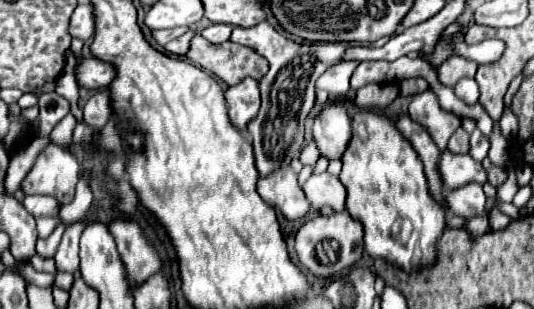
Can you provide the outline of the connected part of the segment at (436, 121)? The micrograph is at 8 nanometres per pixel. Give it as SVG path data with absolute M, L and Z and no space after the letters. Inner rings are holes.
M425 90L423 94L413 96L409 104L409 114L415 122L423 124L429 130L439 150L447 148L451 134L461 126L461 118L457 114L447 112L439 106L433 90Z

